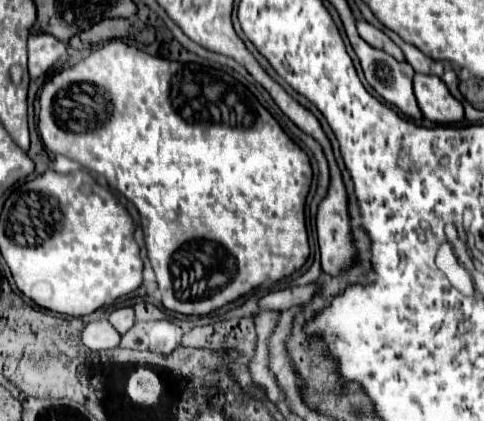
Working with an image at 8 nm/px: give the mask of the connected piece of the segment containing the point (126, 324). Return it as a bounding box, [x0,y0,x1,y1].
[109,306,135,334]

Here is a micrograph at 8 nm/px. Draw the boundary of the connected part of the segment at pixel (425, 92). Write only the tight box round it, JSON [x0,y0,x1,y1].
[415,74,463,124]

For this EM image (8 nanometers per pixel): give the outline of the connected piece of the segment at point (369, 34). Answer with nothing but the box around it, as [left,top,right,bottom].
[357,20,405,60]

